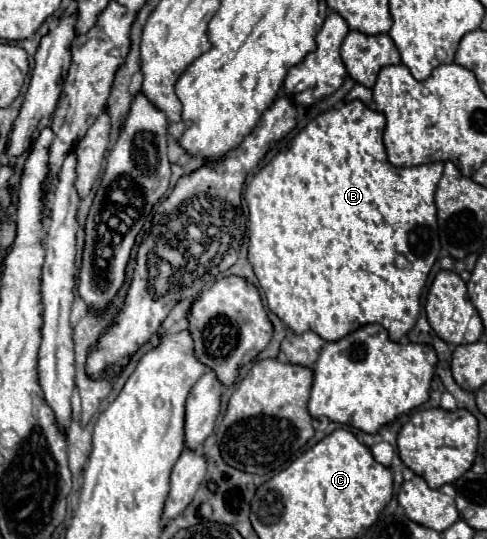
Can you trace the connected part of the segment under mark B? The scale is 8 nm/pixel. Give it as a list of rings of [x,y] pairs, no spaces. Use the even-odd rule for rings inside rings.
[[[359,99],[343,105],[341,109],[331,109],[321,115],[317,115],[305,129],[301,129],[289,143],[287,149],[281,149],[265,167],[259,169],[259,173],[253,175],[251,183],[245,189],[245,201],[249,205],[248,216],[248,260],[253,265],[253,271],[265,291],[269,309],[277,313],[277,317],[293,331],[293,333],[305,333],[305,331],[315,331],[321,335],[325,341],[339,341],[351,331],[359,329],[361,325],[367,323],[379,323],[383,325],[393,341],[399,341],[407,331],[413,329],[413,325],[419,319],[419,299],[421,291],[425,287],[427,275],[439,255],[439,235],[437,235],[437,209],[435,209],[435,189],[439,183],[439,177],[443,175],[441,161],[437,163],[427,163],[427,165],[417,165],[417,167],[395,167],[389,163],[385,145],[383,145],[383,129],[385,129],[385,117],[379,111],[369,109],[363,105]],[[405,255],[409,261],[409,267],[397,269],[395,267],[395,257]]]

